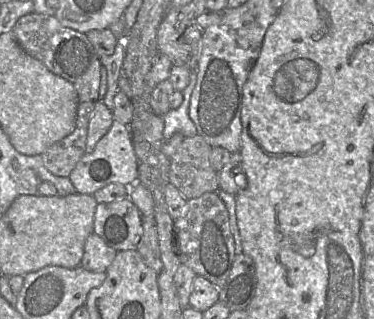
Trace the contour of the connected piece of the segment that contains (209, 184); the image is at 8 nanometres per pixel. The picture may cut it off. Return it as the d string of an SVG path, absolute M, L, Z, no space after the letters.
M200 135L185 137L177 151L170 158L170 183L189 201L196 199L207 192L218 192L218 172L213 168L210 161L211 149Z

